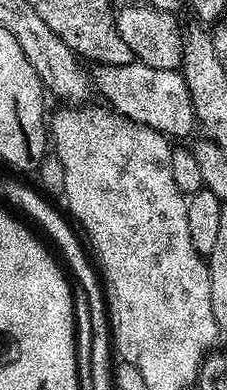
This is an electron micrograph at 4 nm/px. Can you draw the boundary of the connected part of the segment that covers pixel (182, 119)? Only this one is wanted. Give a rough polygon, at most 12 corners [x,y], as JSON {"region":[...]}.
{"region":[[101,65],[117,115],[165,134],[195,130],[177,69]]}

